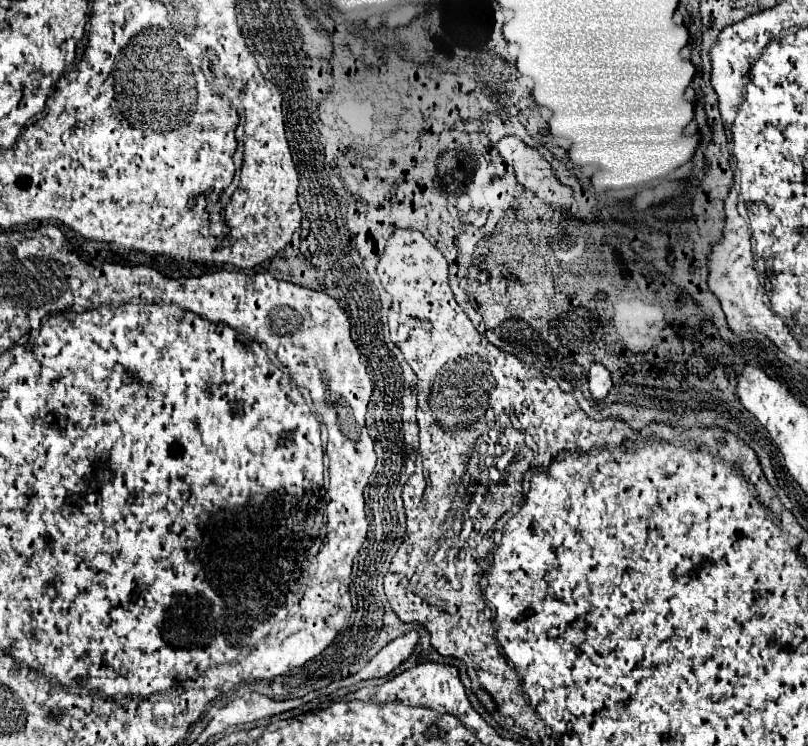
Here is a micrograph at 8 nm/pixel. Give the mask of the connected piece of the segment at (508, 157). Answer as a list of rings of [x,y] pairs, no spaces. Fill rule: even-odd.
[[[509,135],[497,143],[497,151],[501,157],[513,165],[517,181],[533,191],[539,199],[549,205],[557,205],[561,211],[569,211],[573,203],[571,187],[565,187],[555,177],[551,165],[541,157],[541,153],[529,145],[525,145],[519,137]]]

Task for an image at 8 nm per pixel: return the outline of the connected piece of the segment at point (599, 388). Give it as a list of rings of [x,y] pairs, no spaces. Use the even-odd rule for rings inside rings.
[[[591,363],[591,369],[589,369],[589,389],[591,389],[593,399],[597,399],[597,401],[607,397],[609,389],[611,389],[611,375],[609,375],[605,365]]]

